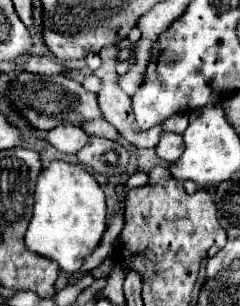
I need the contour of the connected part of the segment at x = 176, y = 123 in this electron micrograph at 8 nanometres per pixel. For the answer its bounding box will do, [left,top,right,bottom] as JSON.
[160,115,188,133]

